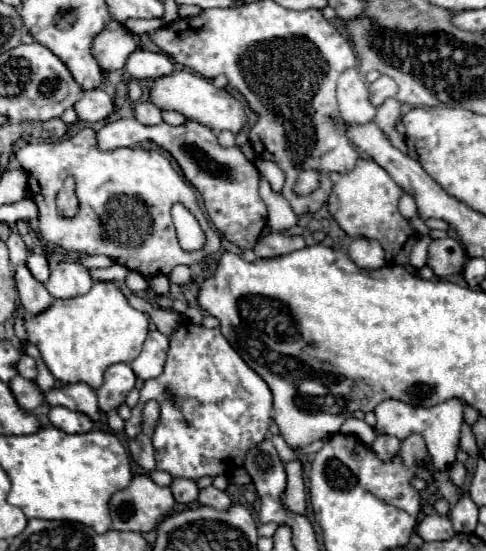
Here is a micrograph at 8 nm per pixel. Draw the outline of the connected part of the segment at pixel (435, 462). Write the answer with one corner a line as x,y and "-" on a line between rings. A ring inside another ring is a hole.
388,399
374,409
376,431
386,433
386,435
394,435
398,439
404,439
410,433
420,431
424,435
426,447
428,447
428,465
444,471
456,461
456,451
458,451
458,441
460,441
460,425
464,421
462,407
464,407
464,403
460,399
448,399
448,401
442,401
434,407
412,407
408,403

